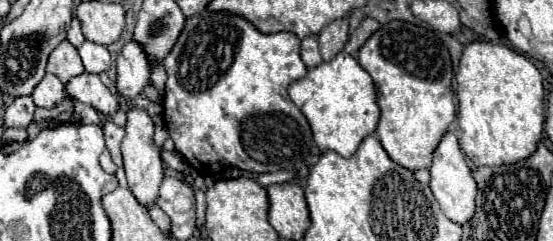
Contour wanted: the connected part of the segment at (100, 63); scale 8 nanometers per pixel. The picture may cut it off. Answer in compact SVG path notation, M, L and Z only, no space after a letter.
M85 41L79 47L79 55L83 59L83 65L85 65L87 73L103 73L111 65L111 57L109 57L107 47L97 45L93 41Z

